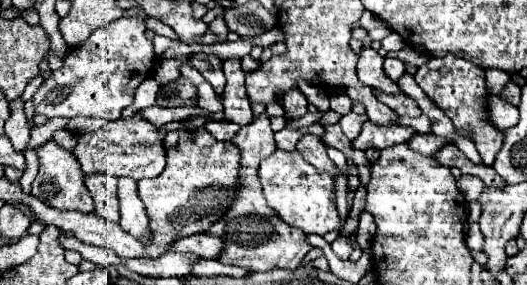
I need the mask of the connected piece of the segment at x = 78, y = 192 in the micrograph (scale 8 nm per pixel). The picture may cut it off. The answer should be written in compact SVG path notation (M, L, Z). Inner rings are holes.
M48 141L42 149L38 149L38 157L40 157L40 169L32 183L32 195L42 203L48 203L48 207L56 207L60 211L92 213L94 201L88 195L88 189L84 187L84 173L80 169L78 159L70 151L58 147L54 141Z

